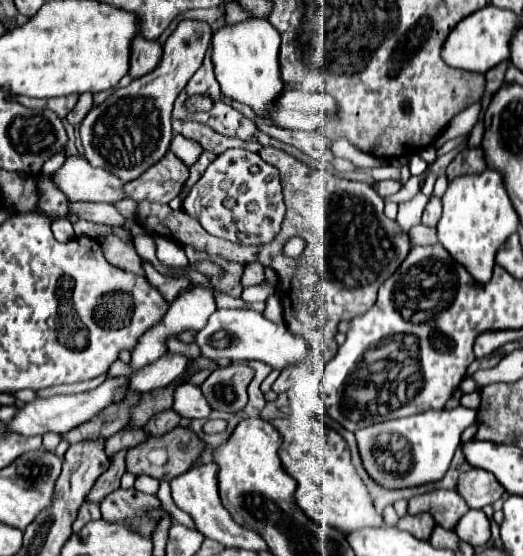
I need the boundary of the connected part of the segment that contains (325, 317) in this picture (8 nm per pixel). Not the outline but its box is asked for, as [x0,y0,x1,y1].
[136,148,412,362]

